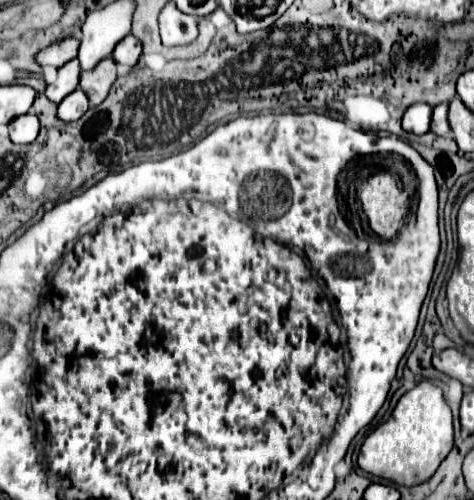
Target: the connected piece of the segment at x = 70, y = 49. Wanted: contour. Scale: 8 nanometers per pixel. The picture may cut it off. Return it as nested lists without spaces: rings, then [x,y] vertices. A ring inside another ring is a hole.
[[[65,38],[61,42],[55,42],[55,44],[47,46],[47,48],[43,48],[35,56],[35,60],[37,60],[39,66],[55,66],[55,68],[59,68],[59,66],[63,66],[65,62],[69,62],[69,60],[73,60],[77,56],[77,44],[79,44],[79,40]]]

